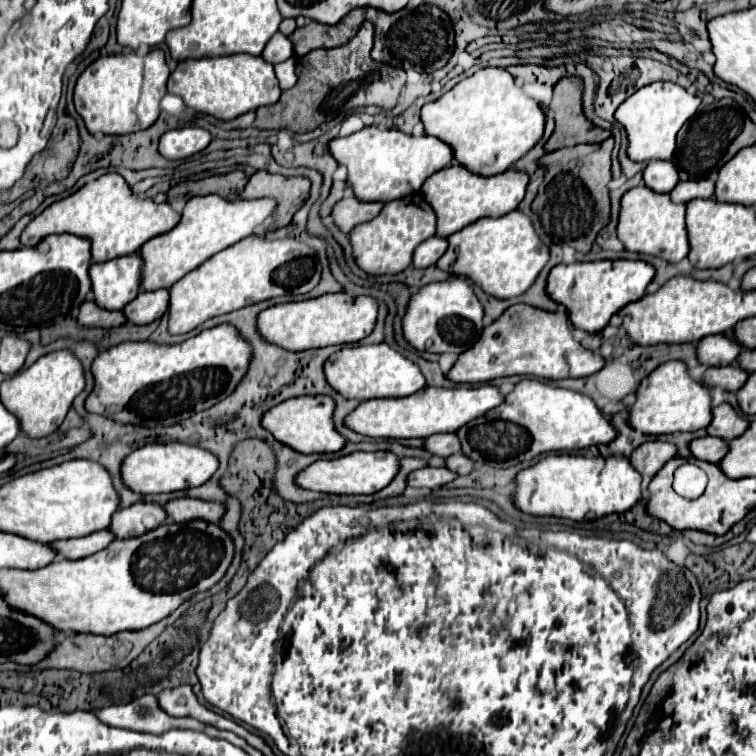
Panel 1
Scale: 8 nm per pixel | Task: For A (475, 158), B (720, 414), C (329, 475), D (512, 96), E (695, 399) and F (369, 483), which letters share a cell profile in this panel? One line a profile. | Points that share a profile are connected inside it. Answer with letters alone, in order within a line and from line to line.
A D
B
C F
E

